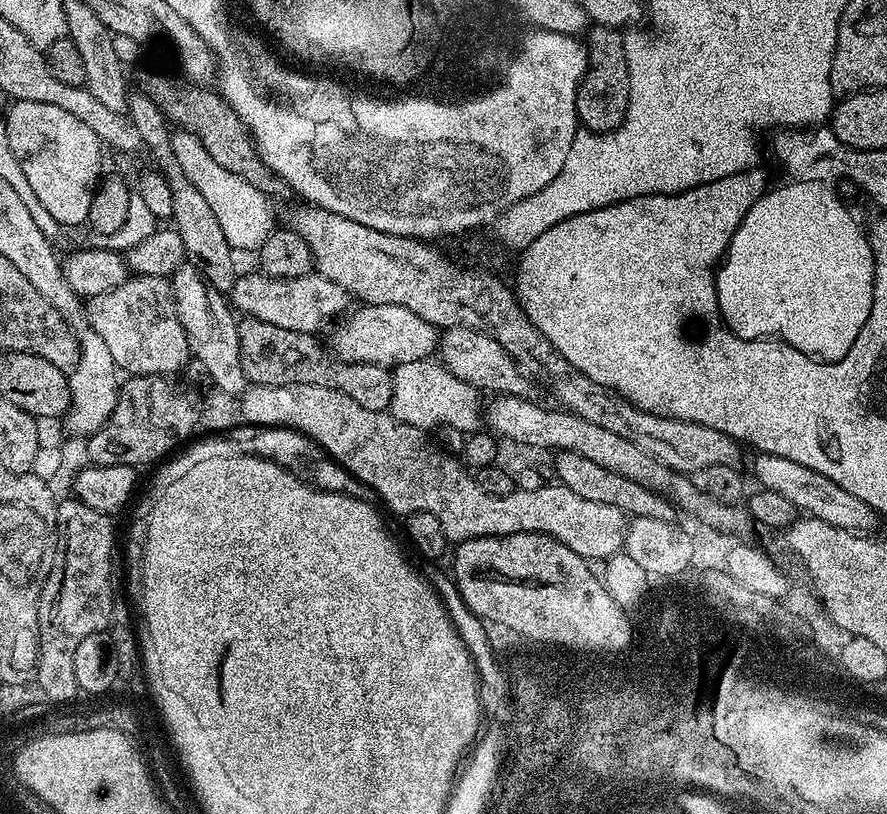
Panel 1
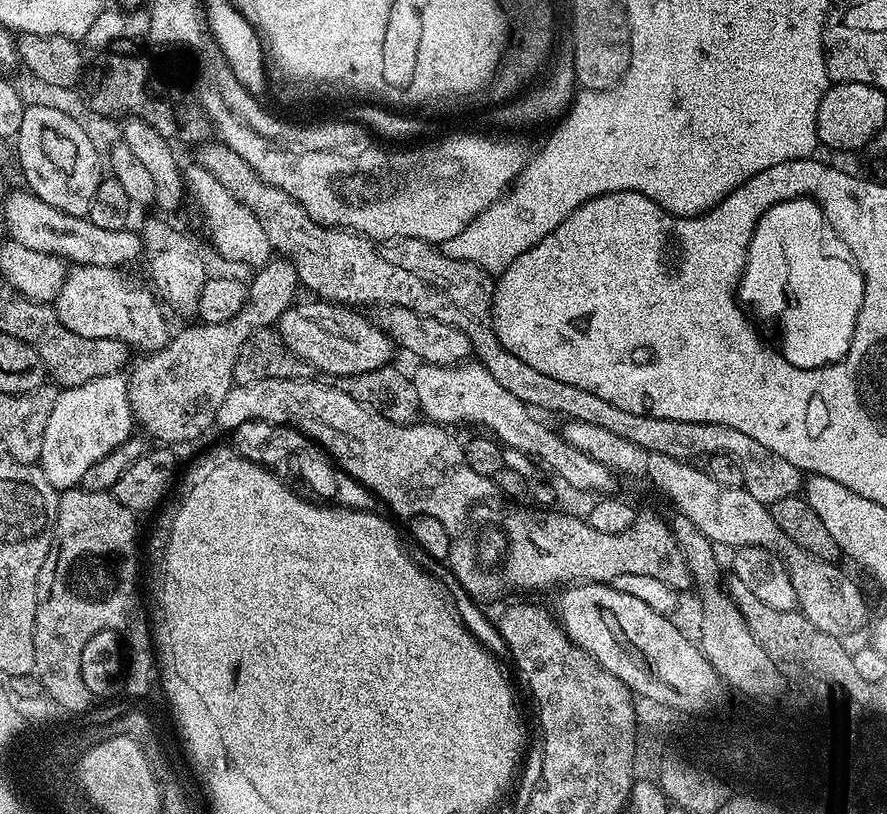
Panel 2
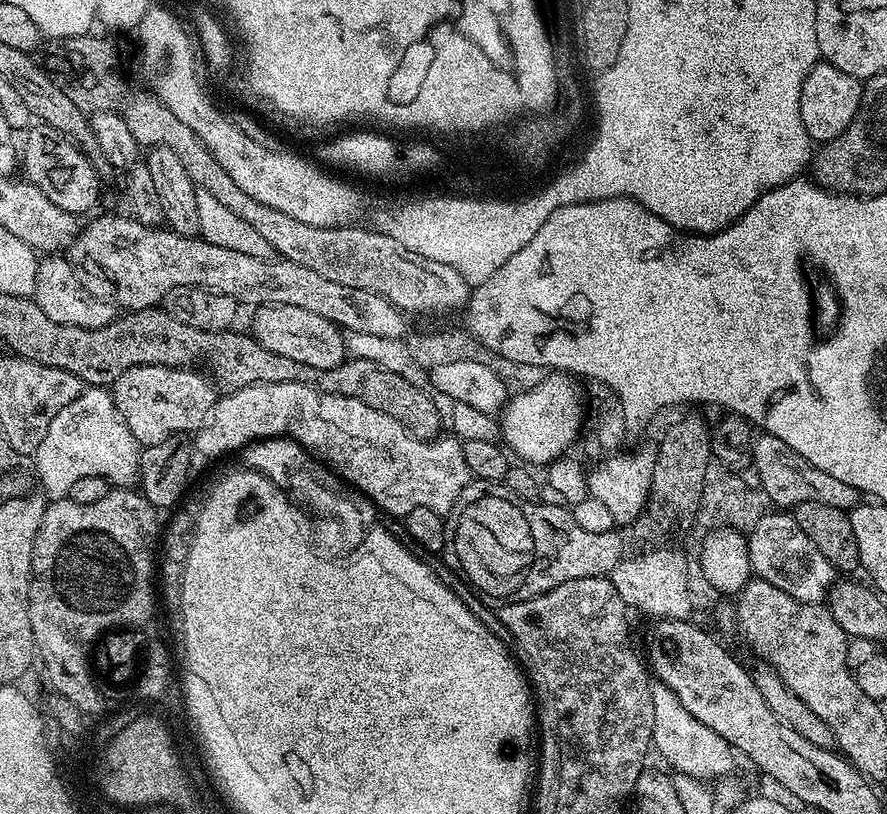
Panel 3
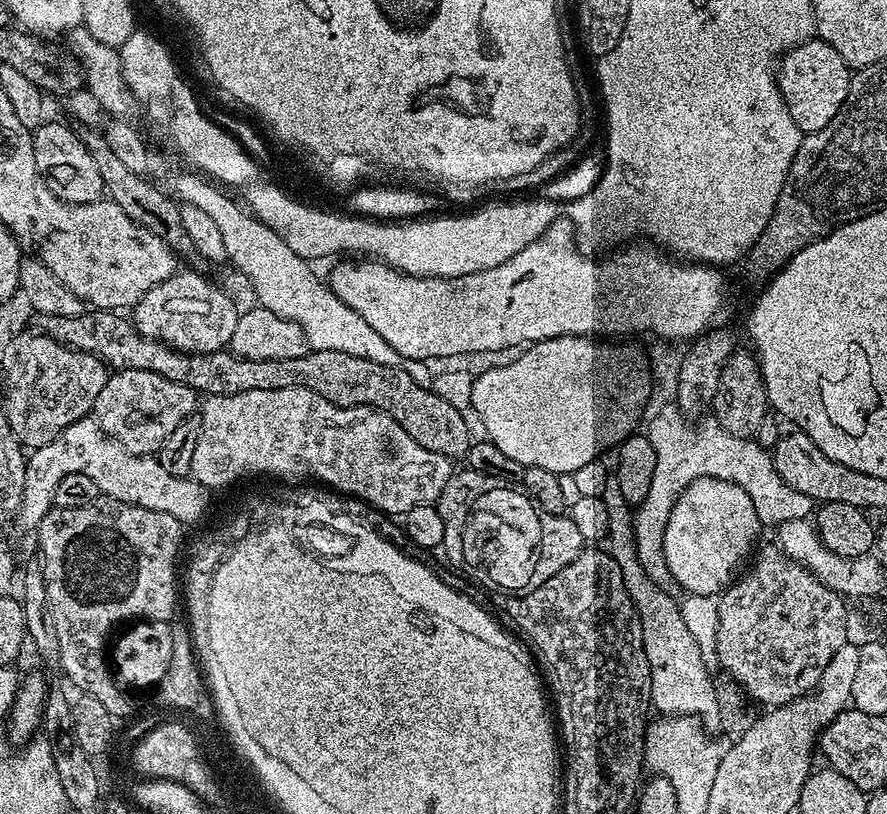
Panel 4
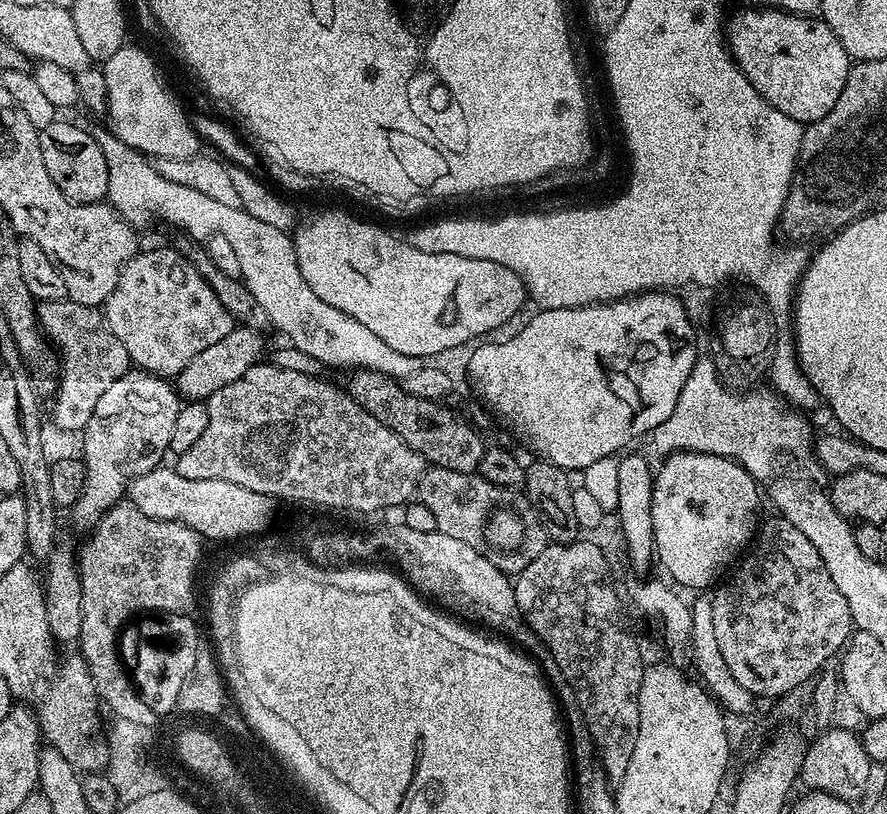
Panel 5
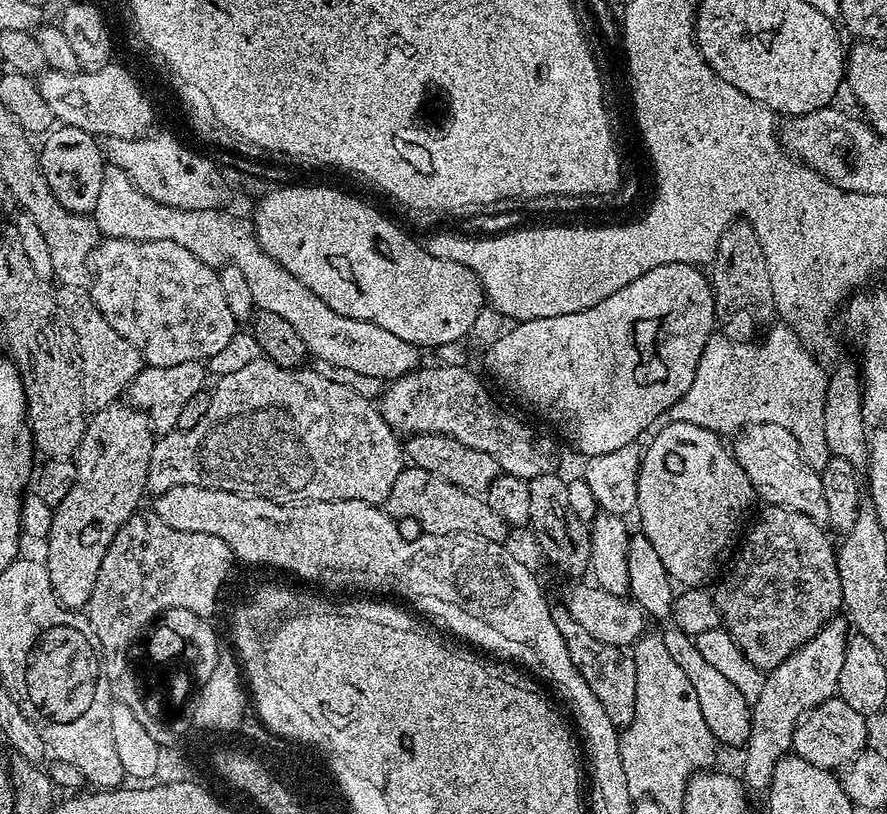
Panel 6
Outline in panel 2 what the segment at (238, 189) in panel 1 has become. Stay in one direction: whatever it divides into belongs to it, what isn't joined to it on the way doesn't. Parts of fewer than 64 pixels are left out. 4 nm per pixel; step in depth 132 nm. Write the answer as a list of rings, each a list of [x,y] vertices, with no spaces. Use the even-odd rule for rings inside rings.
[[[195,162],[189,163],[185,167],[182,176],[189,185],[196,187],[196,200],[200,203],[200,212],[208,219],[208,224],[212,227],[212,244],[216,247],[216,252],[224,260],[229,260],[232,264],[245,264],[249,270],[261,268],[263,264],[273,255],[274,249],[270,238],[266,238],[266,230],[258,226],[258,218],[210,174],[201,164]]]

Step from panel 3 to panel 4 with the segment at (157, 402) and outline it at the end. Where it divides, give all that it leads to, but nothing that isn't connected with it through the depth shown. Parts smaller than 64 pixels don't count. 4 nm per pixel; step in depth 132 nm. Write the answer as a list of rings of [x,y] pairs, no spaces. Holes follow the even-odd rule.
[[[122,368],[113,371],[102,386],[94,409],[94,419],[102,426],[107,436],[125,445],[131,452],[147,453],[148,448],[159,445],[167,436],[174,434],[187,416],[198,408],[198,393],[185,384],[170,382],[162,374],[150,370]]]

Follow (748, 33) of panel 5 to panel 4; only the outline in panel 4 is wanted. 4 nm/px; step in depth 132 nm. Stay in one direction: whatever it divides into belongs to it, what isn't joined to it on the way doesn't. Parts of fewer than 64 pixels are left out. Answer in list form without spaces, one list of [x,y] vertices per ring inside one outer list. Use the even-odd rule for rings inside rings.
[[[819,38],[796,45],[778,61],[776,84],[790,110],[790,118],[794,118],[804,134],[830,126],[830,122],[846,102],[851,81],[852,72],[838,54],[838,50],[834,50],[834,46]]]

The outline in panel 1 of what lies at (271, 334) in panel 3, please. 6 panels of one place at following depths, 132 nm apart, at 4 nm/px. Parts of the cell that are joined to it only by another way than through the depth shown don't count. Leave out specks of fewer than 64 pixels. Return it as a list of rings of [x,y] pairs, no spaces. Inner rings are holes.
[[[364,304],[356,307],[331,329],[330,351],[339,360],[351,364],[377,364],[392,370],[398,364],[427,360],[437,351],[436,325],[426,322],[426,318],[418,318],[414,310],[406,310],[406,306],[393,304]]]

